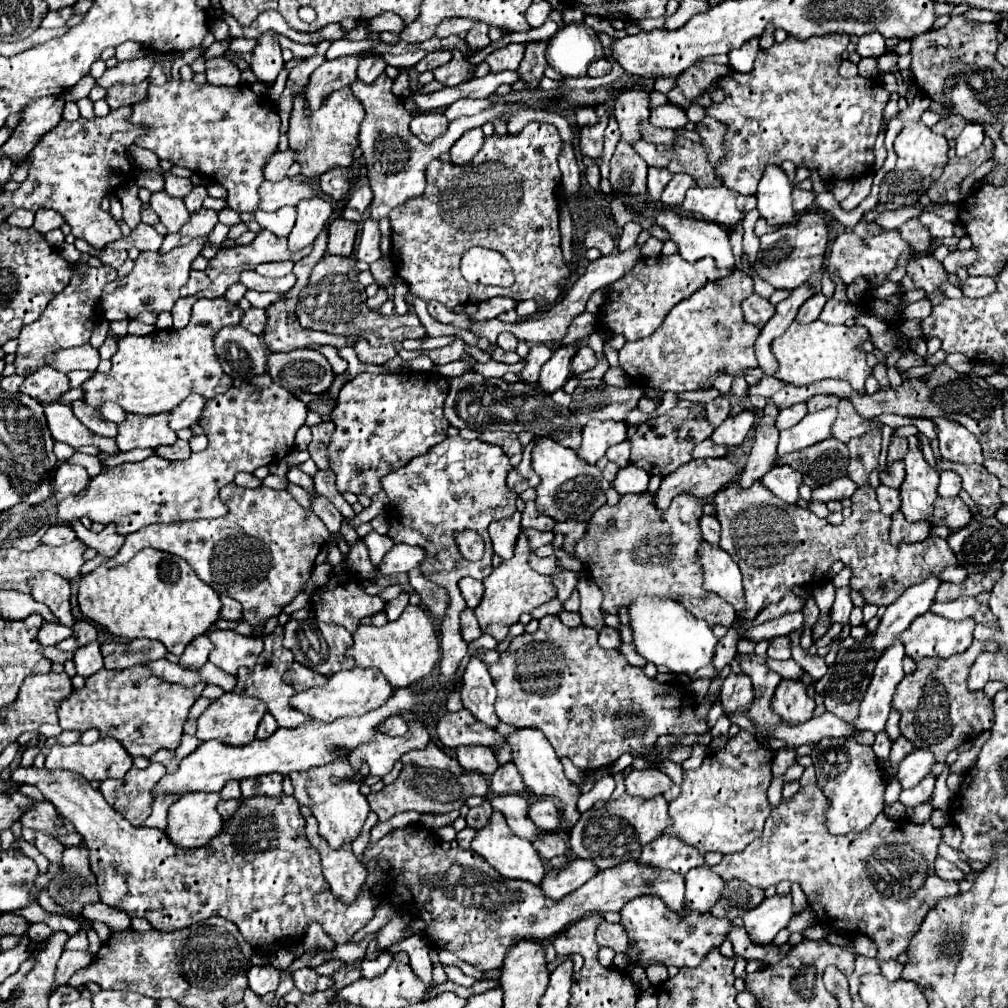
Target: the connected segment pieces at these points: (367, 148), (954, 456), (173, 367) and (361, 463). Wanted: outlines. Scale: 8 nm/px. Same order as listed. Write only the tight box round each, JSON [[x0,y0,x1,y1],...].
[[351,72,497,220],[935,420,983,464],[81,298,243,414],[329,372,449,496]]

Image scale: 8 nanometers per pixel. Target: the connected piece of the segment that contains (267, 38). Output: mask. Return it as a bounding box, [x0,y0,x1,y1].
[251,30,283,82]

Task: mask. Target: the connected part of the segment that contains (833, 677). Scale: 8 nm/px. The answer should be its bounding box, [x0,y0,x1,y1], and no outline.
[815,642,875,722]

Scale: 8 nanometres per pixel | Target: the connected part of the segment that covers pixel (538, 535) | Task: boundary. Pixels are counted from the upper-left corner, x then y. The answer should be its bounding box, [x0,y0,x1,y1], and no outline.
[522,528,554,550]

